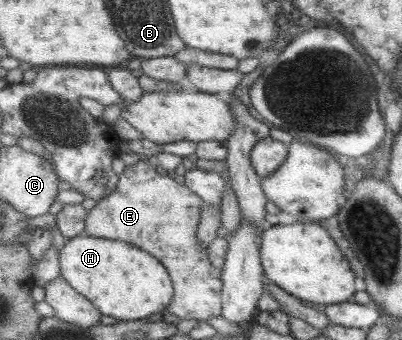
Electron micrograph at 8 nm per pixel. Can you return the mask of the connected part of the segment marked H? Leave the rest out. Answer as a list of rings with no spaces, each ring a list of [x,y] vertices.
[[[83,234],[65,241],[59,256],[62,277],[75,290],[80,291],[81,294],[91,300],[102,314],[112,316],[118,321],[147,320],[152,314],[165,312],[173,300],[175,287],[168,267],[160,259],[155,258],[148,251],[141,250],[141,247],[135,246],[131,242],[97,238]]]

